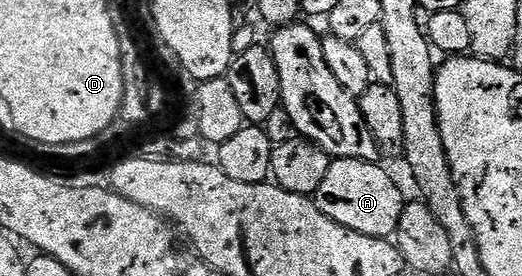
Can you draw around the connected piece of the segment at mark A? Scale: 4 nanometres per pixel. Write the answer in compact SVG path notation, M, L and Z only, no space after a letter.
M332 159L325 181L321 181L313 196L317 209L337 225L353 229L374 239L390 240L399 228L405 206L403 191L395 179L379 163L356 159Z

